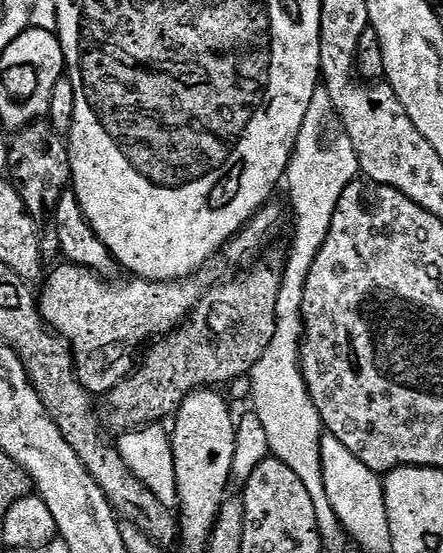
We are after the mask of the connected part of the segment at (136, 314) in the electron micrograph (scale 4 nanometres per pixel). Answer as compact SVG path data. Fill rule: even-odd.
M59 262L59 265L50 272L51 269L42 281L43 289L38 289L37 292L39 313L43 316L47 327L58 332L70 345L75 376L79 379L80 386L92 394L111 392L113 386L117 386L126 376L131 375L137 364L139 343L175 331L199 305L205 291L205 284L199 281L198 275L186 276L184 280L126 278L127 280L108 282L95 272L90 272L88 268L66 262Z

